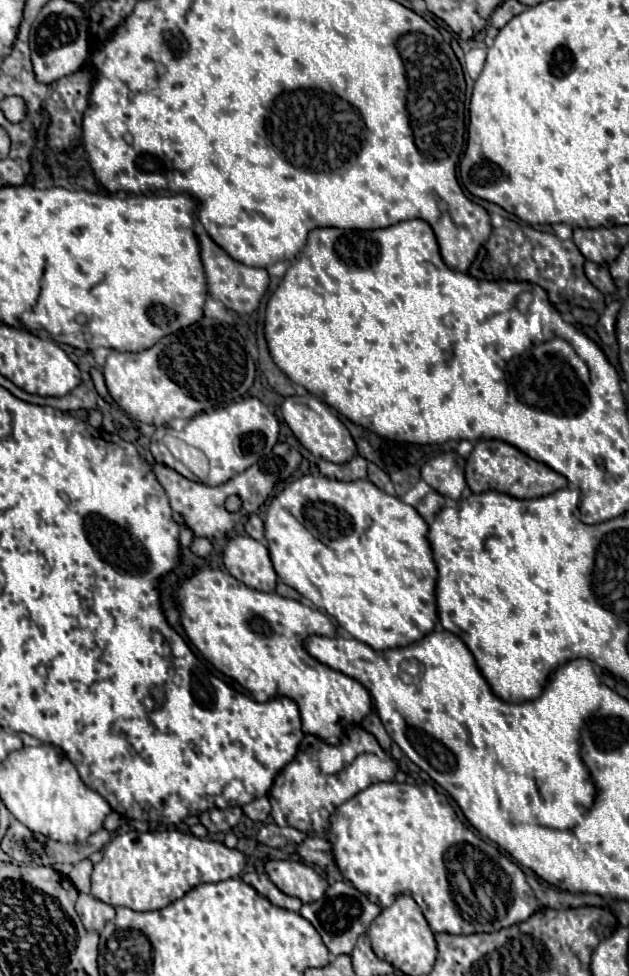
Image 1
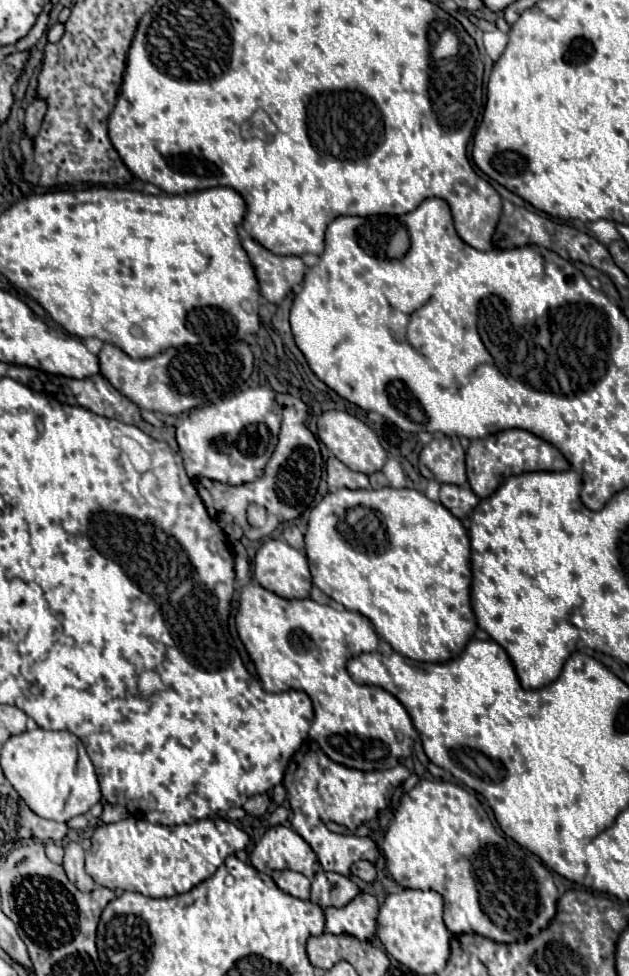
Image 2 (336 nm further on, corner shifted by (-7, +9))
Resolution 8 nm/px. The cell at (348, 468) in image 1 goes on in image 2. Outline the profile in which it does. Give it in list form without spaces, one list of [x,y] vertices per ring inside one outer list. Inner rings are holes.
[[[329,457],[327,459],[327,483],[331,489],[367,489],[369,477],[365,473],[351,471],[347,465],[343,465],[339,459]]]

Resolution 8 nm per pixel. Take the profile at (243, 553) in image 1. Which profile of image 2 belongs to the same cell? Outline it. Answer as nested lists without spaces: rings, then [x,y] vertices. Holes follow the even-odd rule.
[[[267,539],[255,553],[255,579],[261,587],[277,593],[285,599],[303,599],[311,589],[311,573],[303,551],[293,549],[287,541]]]

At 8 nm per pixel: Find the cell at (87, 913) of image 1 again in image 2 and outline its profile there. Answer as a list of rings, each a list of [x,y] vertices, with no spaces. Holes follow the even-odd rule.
[[[69,843],[69,845],[65,847],[63,867],[65,867],[67,877],[77,885],[79,891],[89,893],[89,891],[93,891],[93,889],[97,887],[95,881],[93,881],[93,879],[87,875],[87,871],[85,871],[85,851],[81,849],[79,843]]]

